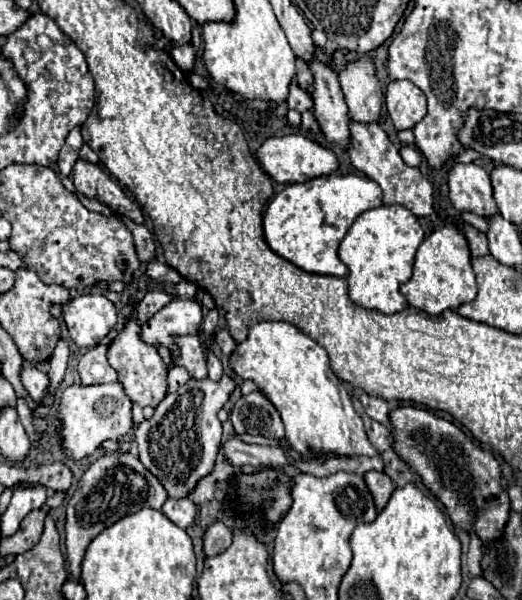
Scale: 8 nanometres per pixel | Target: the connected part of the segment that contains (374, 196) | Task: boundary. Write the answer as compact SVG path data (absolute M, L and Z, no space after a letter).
M324 175L306 183L292 183L280 191L264 213L264 235L274 253L304 271L346 277L348 267L338 257L338 245L354 219L382 205L382 189L376 181L362 175Z

